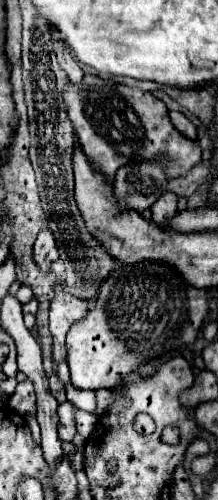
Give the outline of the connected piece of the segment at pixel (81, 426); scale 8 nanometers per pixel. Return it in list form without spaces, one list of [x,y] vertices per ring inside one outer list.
[[[78,410],[76,412],[76,428],[78,428],[78,434],[92,434],[92,430],[96,428],[96,422],[98,422],[98,418],[94,416],[94,414],[90,414],[90,412],[82,412],[82,410]]]

